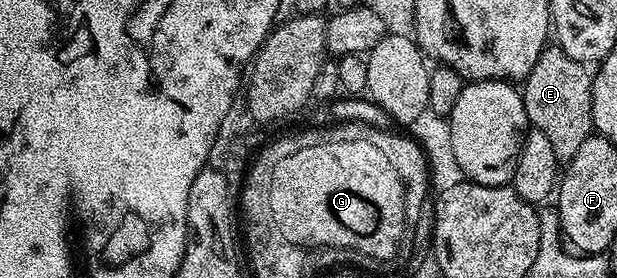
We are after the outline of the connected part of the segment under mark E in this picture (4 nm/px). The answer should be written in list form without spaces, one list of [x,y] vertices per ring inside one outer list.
[[[559,44],[545,45],[534,71],[522,82],[522,96],[528,124],[531,128],[542,131],[550,145],[554,147],[557,161],[567,163],[578,155],[578,147],[593,136],[592,127],[592,78],[589,66],[583,61],[570,59]]]

